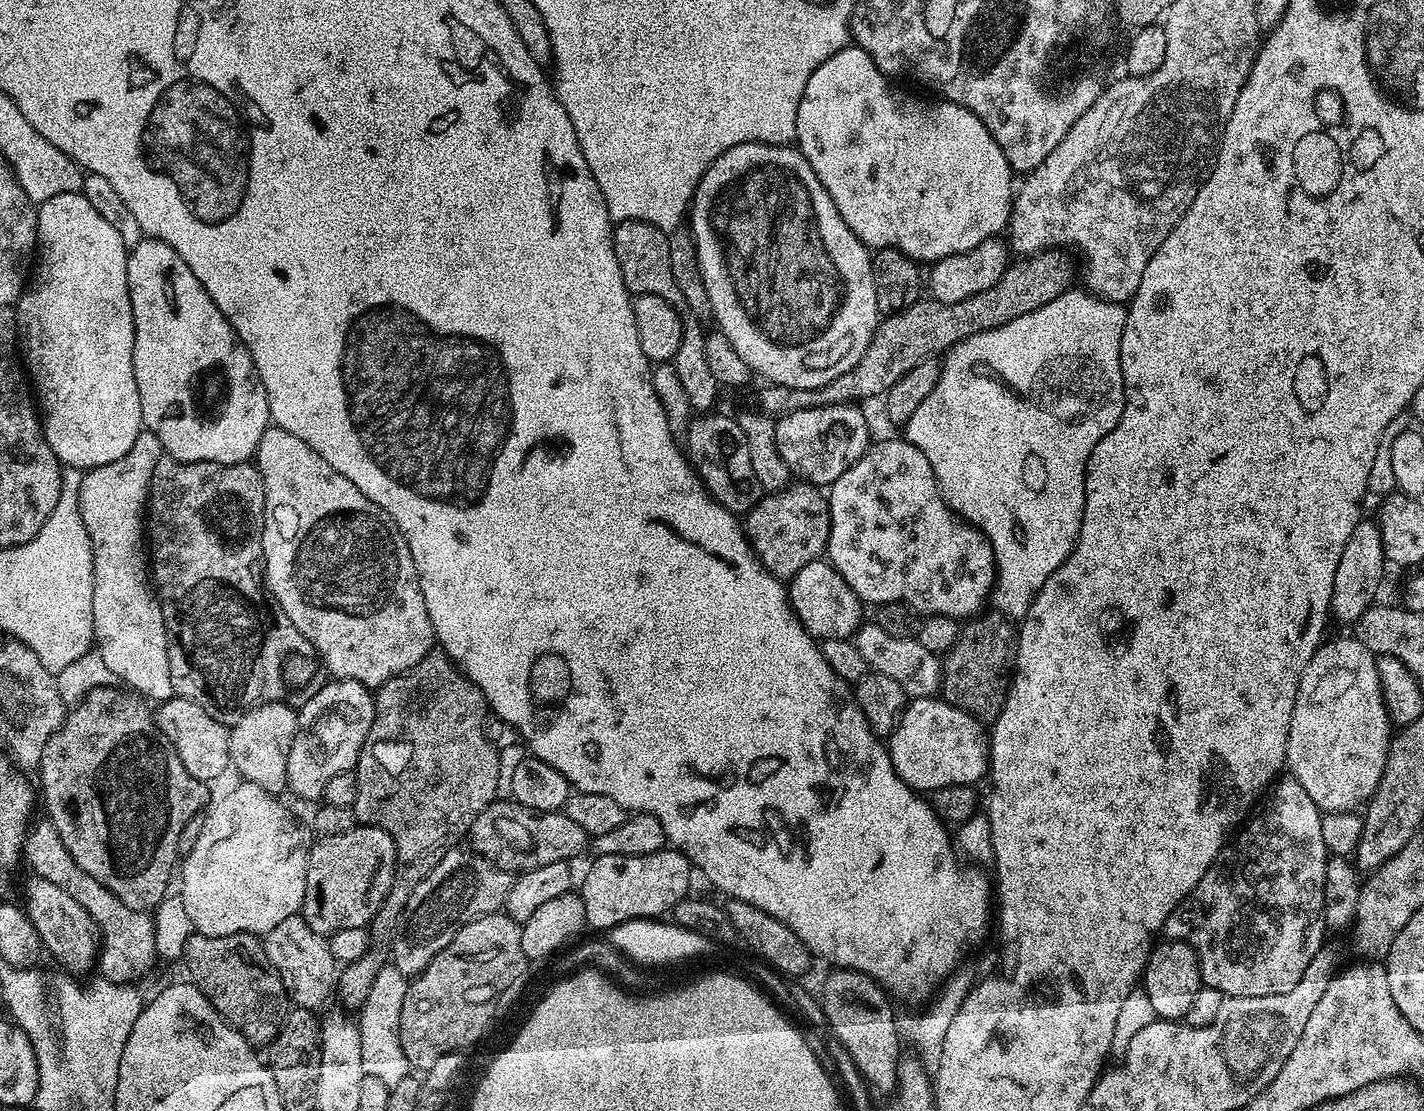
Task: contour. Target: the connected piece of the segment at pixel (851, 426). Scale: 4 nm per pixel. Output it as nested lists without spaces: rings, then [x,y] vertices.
[[[855,403],[818,406],[810,410],[794,410],[794,414],[786,414],[776,420],[778,450],[782,454],[782,462],[786,462],[793,477],[817,486],[831,486],[850,465],[858,462],[858,458],[862,458],[870,443],[870,437],[868,437],[868,420],[860,408],[863,407]]]

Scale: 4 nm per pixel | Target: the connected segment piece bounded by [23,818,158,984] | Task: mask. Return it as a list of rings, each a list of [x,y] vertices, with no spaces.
[[[41,818],[35,821],[34,827],[29,831],[24,841],[24,855],[26,864],[32,867],[31,871],[37,876],[46,878],[46,882],[54,882],[54,886],[62,886],[82,910],[90,916],[96,924],[98,933],[98,969],[103,979],[115,984],[130,984],[139,981],[139,976],[144,976],[152,968],[152,963],[157,963],[156,955],[156,921],[148,912],[130,910],[112,893],[102,886],[74,858],[70,858],[70,850],[62,846],[62,838],[58,834],[52,821]]]

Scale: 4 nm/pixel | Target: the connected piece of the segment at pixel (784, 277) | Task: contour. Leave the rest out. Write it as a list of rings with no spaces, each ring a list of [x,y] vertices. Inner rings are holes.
[[[736,144],[730,150],[726,150],[706,170],[706,174],[700,179],[696,193],[692,195],[690,205],[690,231],[692,241],[696,244],[698,254],[698,266],[702,274],[702,282],[706,282],[706,294],[710,298],[712,316],[717,320],[719,331],[742,354],[742,358],[752,369],[757,377],[765,376],[768,384],[781,384],[782,386],[794,386],[795,388],[817,388],[826,386],[826,382],[834,382],[838,374],[846,374],[866,354],[866,346],[870,346],[870,338],[874,338],[876,325],[882,319],[875,298],[874,274],[872,273],[872,256],[870,249],[860,241],[842,222],[842,214],[838,214],[838,206],[834,206],[834,198],[818,182],[818,174],[806,162],[799,148],[782,144]]]

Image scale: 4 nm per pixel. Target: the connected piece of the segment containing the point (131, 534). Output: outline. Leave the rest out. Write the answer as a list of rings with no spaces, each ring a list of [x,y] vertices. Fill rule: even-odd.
[[[140,432],[134,446],[113,464],[89,468],[80,479],[80,513],[92,543],[94,562],[94,622],[92,634],[95,651],[102,656],[106,666],[117,681],[125,680],[133,693],[152,702],[172,699],[174,693],[170,682],[170,658],[168,657],[168,635],[162,618],[157,593],[150,583],[150,560],[146,555],[146,509],[148,487],[154,474],[154,466],[160,460],[156,456],[156,444],[151,432],[143,436]]]

